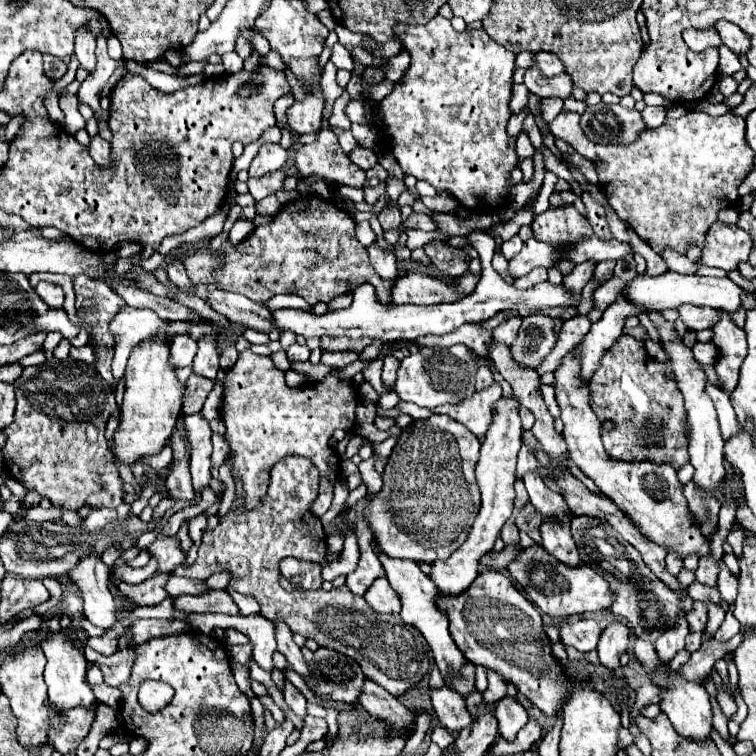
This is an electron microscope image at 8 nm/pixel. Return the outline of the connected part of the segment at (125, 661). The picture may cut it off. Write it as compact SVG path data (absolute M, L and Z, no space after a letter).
M127 626L119 638L119 646L111 656L101 656L95 652L93 662L101 668L105 684L119 688L131 678L131 664L135 662L135 642L131 636L131 626Z

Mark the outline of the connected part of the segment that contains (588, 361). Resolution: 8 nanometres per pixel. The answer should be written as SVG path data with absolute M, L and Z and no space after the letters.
M619 296L603 312L603 316L591 324L591 330L573 350L575 358L581 364L581 380L589 380L595 374L601 364L603 352L607 352L607 348L611 348L615 340L623 334L625 320L629 316L641 316L643 312L647 312L647 308L635 308L631 300L623 300L623 296Z

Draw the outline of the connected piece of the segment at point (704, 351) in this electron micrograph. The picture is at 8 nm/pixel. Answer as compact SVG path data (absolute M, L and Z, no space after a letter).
M697 342L697 344L691 348L691 352L693 352L695 360L697 360L699 364L705 364L705 366L711 366L711 364L715 362L715 358L717 358L717 350L715 350L713 344L701 344L701 342Z

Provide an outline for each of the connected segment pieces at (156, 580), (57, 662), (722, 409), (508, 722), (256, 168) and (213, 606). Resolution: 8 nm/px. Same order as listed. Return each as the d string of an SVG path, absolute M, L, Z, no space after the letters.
M169 572L163 574L153 574L149 576L145 582L131 586L131 584L121 584L119 590L123 594L123 606L127 604L137 604L137 606L153 606L165 600L167 592L165 592L165 584L169 580Z
M45 634L41 640L41 648L47 656L47 666L45 666L45 684L49 686L49 702L59 714L65 714L71 708L93 708L95 696L91 688L85 684L85 666L87 658L83 654L83 646L75 644L67 638L67 634Z
M707 382L707 396L713 398L713 404L717 408L717 420L719 420L719 428L721 428L721 436L727 442L731 436L741 432L741 426L737 422L735 410L731 406L731 400L725 392L721 392L715 384Z
M505 696L495 702L495 714L499 716L499 732L505 740L513 740L515 734L527 724L525 708L513 698Z
M265 144L251 162L249 178L261 178L265 174L271 174L279 170L285 164L285 160L287 160L287 150L283 150L279 144Z
M209 590L207 594L201 596L177 596L173 598L175 608L183 610L183 612L221 612L221 614L231 614L231 616L239 616L241 610L235 604L235 600L231 598L231 594L227 590Z

